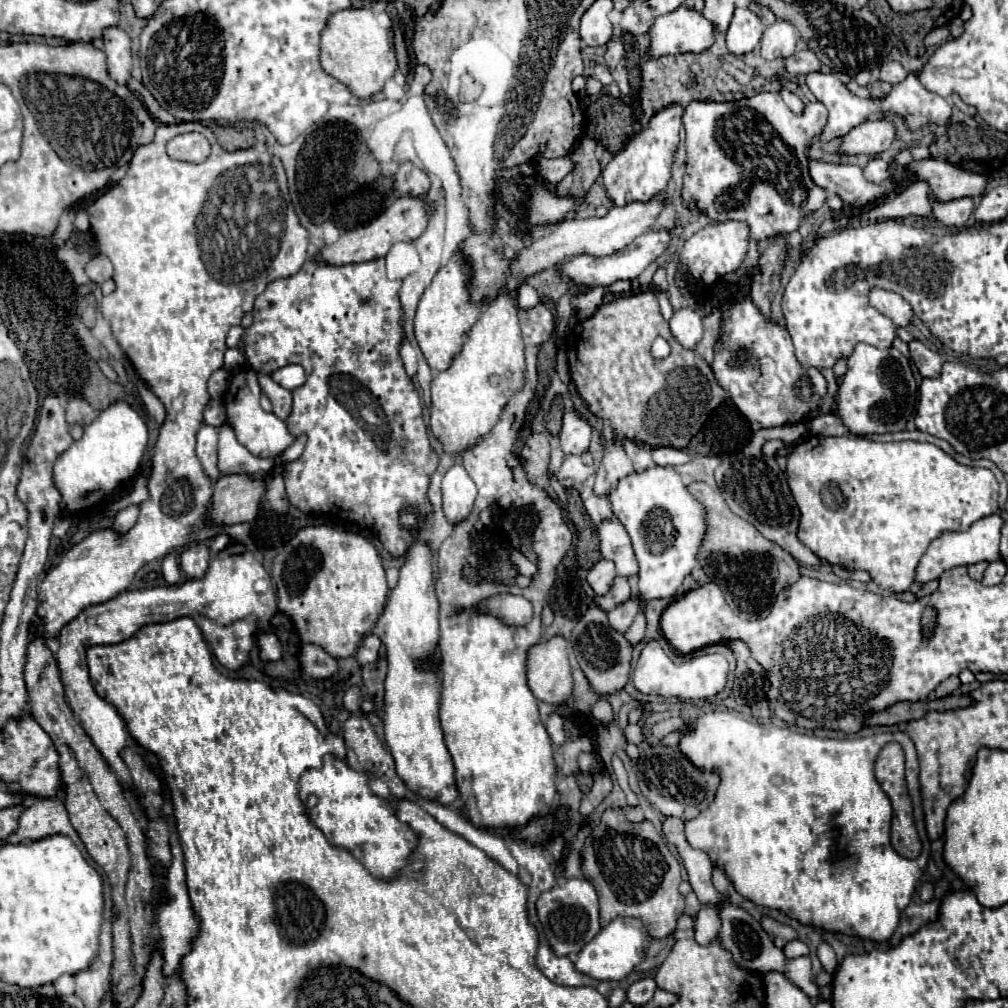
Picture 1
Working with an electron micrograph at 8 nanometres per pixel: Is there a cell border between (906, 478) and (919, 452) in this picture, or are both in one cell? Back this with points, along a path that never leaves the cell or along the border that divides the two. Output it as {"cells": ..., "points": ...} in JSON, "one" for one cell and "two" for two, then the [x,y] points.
{"cells":"one","points":[[914,461]]}

